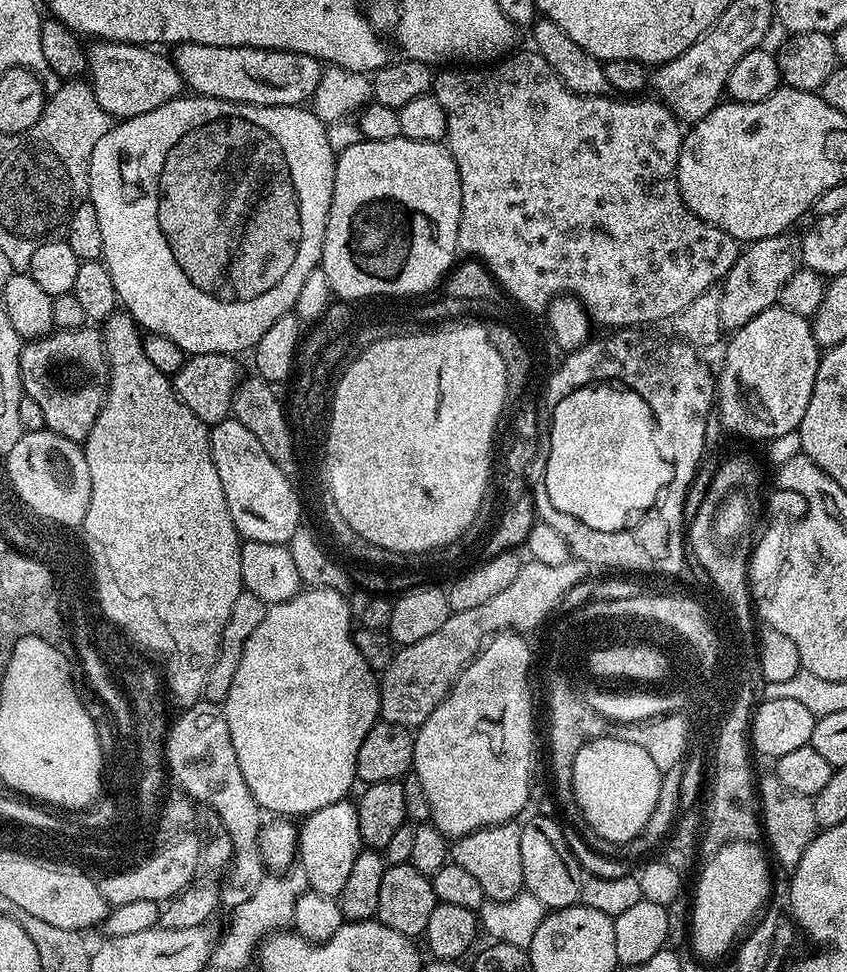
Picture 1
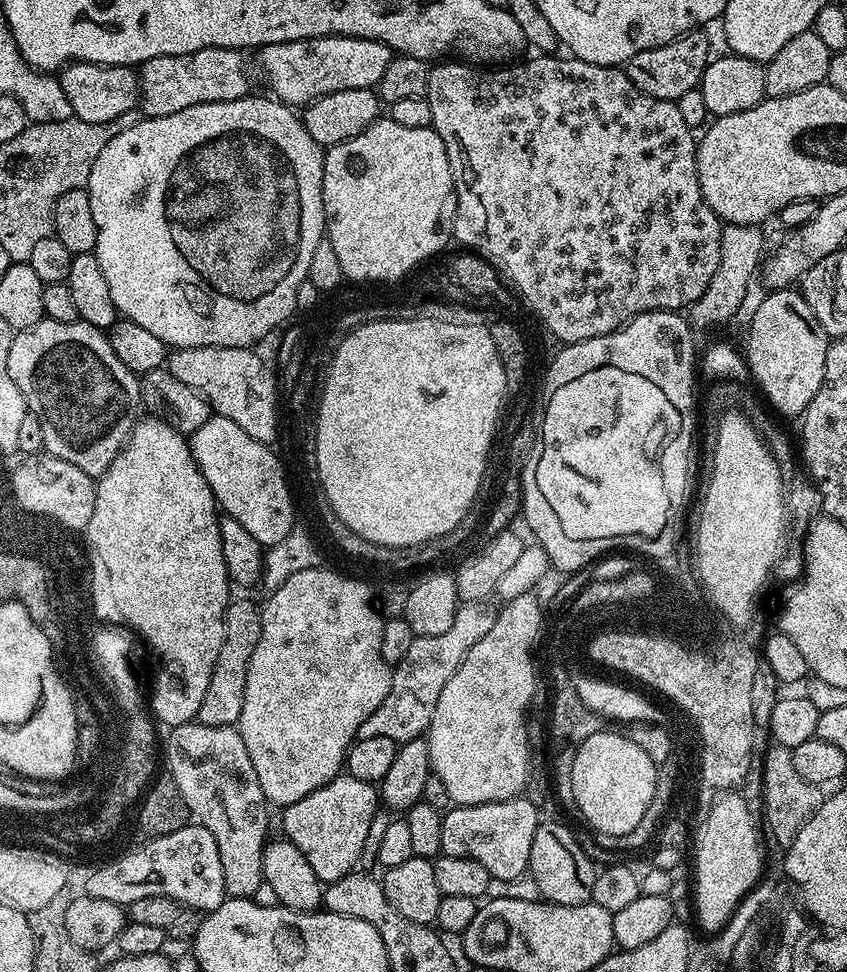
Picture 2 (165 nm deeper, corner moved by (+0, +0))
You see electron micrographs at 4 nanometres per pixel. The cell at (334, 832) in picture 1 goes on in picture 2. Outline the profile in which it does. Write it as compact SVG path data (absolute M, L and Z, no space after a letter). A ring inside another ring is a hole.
M341 774L326 786L306 794L306 798L298 798L298 802L287 805L283 812L283 835L302 850L302 858L310 862L321 882L329 885L350 875L359 865L356 863L361 863L366 838L370 834L370 822L374 822L378 814L378 792L373 785Z

